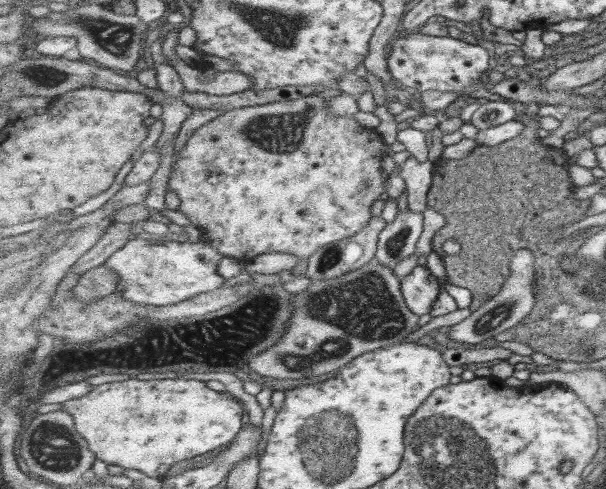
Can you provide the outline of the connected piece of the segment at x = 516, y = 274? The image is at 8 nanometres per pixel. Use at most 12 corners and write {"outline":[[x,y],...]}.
{"outline":[[528,251],[512,261],[498,295],[451,328],[461,343],[514,329],[538,304]]}

